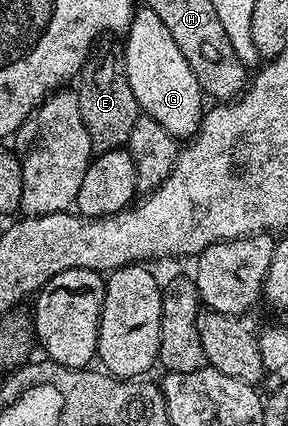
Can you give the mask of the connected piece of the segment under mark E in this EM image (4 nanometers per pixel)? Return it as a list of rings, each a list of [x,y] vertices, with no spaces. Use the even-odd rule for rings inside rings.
[[[96,44],[87,54],[87,62],[79,69],[77,78],[81,119],[85,123],[85,131],[89,131],[91,148],[96,154],[124,148],[129,131],[133,131],[133,123],[137,123],[141,116],[137,99],[133,99],[133,91],[129,88],[122,48],[118,44],[103,44]]]

